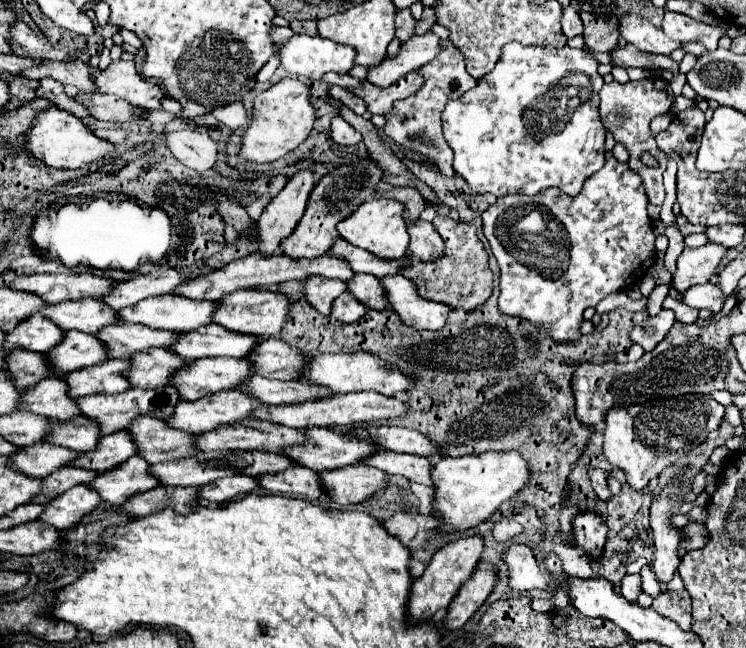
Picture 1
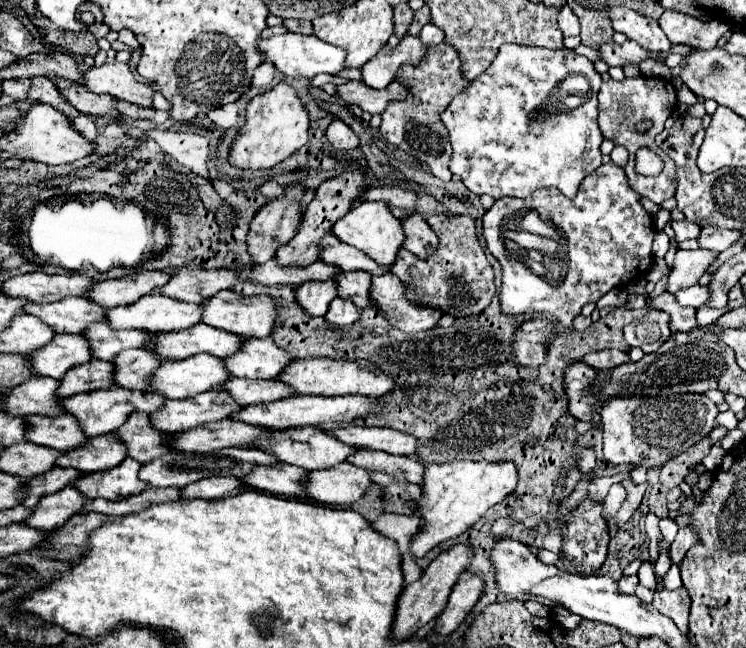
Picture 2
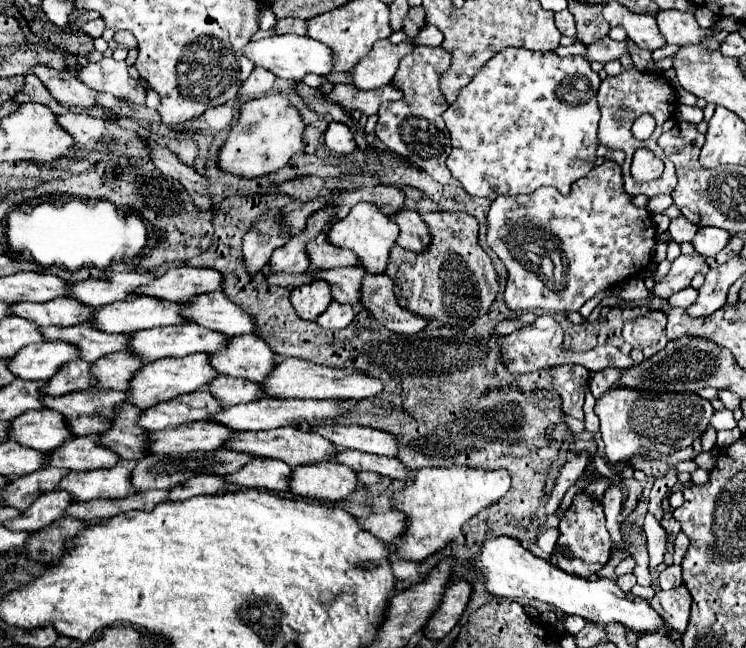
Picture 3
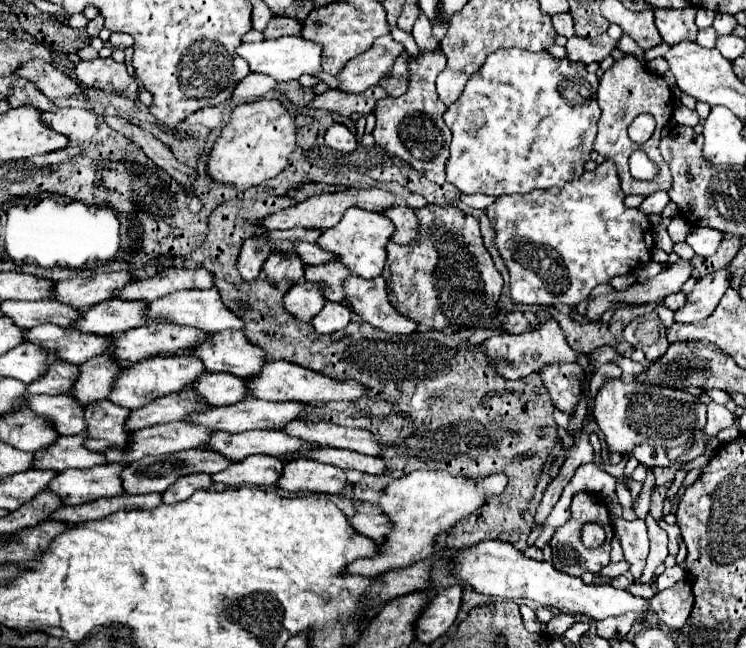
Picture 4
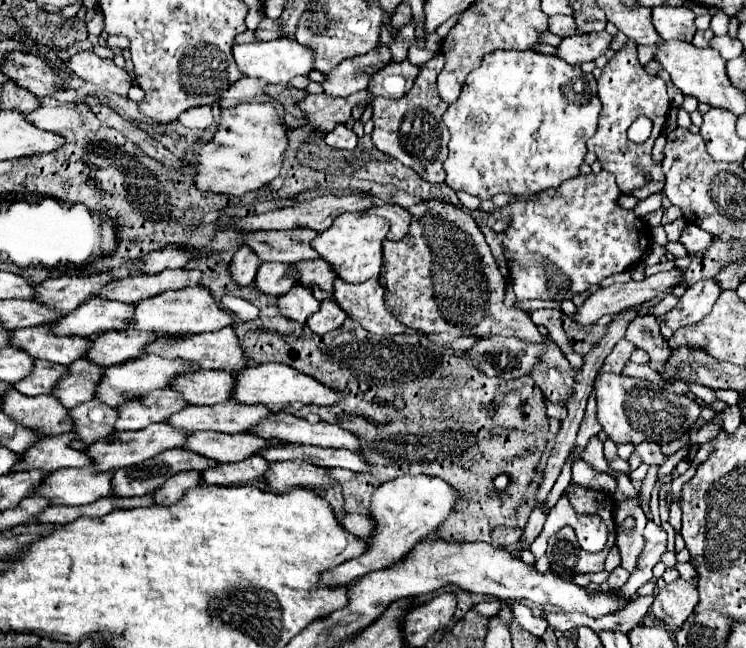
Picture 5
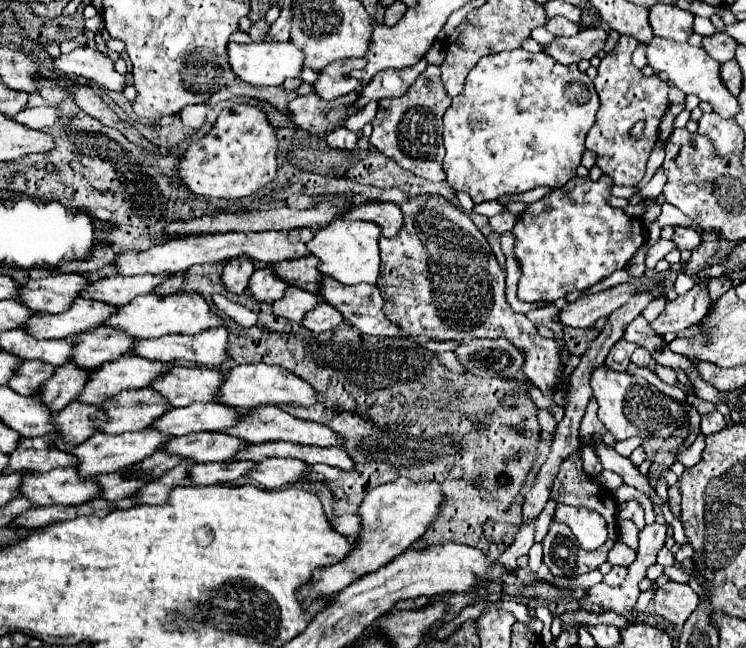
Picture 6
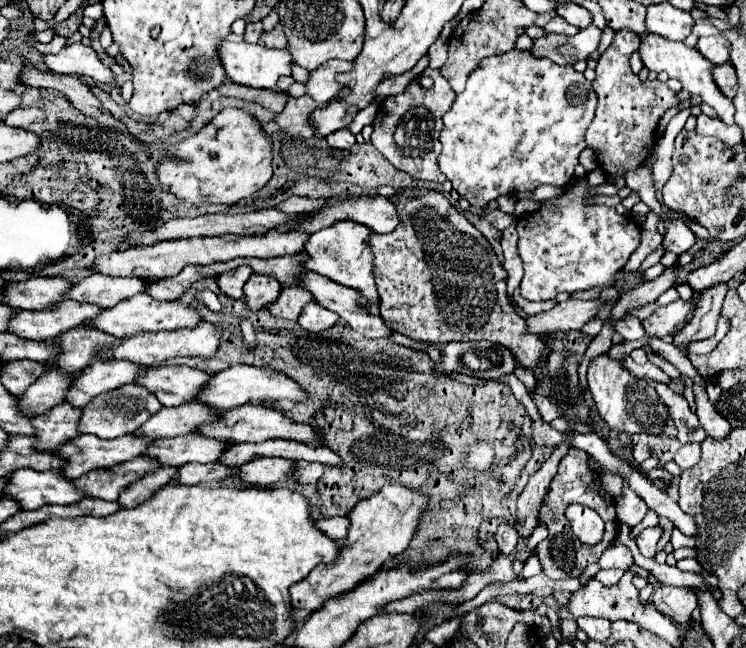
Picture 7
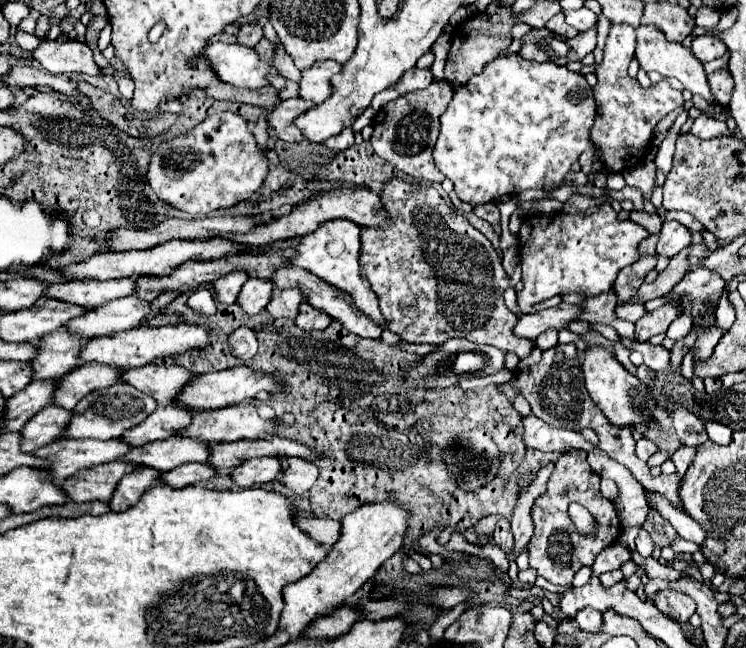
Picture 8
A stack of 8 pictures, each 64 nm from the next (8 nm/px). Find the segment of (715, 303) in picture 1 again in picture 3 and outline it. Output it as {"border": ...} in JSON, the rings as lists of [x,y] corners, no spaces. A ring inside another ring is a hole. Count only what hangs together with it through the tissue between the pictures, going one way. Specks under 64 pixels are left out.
{"border":[[[686,288],[686,290],[680,290],[676,294],[672,294],[668,298],[670,304],[678,306],[678,308],[688,308],[688,304],[692,304],[692,300],[696,300],[696,290],[694,288]]]}

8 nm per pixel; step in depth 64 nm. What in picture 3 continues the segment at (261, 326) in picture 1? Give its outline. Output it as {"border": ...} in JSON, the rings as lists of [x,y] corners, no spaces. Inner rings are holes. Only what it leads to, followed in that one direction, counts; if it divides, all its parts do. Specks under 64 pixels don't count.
{"border":[[[222,290],[192,296],[190,300],[182,302],[182,316],[188,322],[200,324],[214,332],[222,332],[226,336],[256,332],[252,316],[248,316],[240,306],[230,302]]]}

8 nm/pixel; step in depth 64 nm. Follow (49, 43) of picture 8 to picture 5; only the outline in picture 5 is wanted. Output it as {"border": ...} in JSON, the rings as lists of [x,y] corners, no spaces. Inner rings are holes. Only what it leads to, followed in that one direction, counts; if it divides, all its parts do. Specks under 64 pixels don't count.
{"border":[[[94,52],[74,54],[64,62],[64,68],[102,90],[108,90],[120,96],[126,96],[126,92],[132,86],[132,80],[126,70],[118,68],[112,62],[112,58],[100,58]]]}

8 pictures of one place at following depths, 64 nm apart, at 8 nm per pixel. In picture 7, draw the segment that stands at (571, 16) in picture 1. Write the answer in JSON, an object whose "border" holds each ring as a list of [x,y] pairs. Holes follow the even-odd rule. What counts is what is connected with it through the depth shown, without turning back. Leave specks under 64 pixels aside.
{"border":[[[554,16],[546,26],[546,32],[554,32],[554,34],[564,34],[564,36],[574,36],[578,32],[578,28],[572,28],[572,24],[568,24],[562,16]]]}

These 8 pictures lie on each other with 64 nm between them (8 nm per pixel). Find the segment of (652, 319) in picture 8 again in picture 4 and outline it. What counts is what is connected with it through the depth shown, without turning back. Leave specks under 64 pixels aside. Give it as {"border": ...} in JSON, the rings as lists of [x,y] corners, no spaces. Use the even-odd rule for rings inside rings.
{"border":[[[726,268],[700,278],[694,290],[686,294],[686,304],[674,312],[674,322],[690,324],[690,322],[704,320],[716,308],[716,304],[720,302],[720,298],[728,288],[730,282],[728,282]]]}

